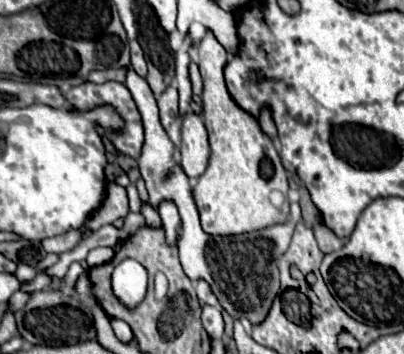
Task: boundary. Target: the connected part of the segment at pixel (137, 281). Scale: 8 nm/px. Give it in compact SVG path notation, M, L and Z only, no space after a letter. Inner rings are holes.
M124 259L114 269L112 293L126 309L136 309L140 301L144 301L146 289L148 289L148 273L138 261Z

